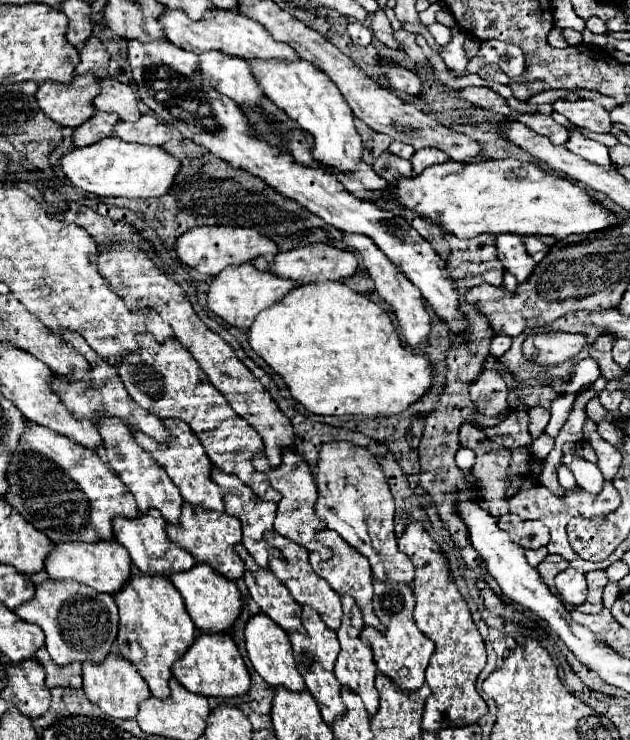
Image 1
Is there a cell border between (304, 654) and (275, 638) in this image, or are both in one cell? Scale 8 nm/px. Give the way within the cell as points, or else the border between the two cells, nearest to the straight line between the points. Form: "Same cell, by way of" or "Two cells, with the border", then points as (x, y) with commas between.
Two cells, with the border (288, 633), (292, 645), (294, 660), (297, 669), (299, 670), (299, 673), (303, 676), (303, 679), (305, 680), (306, 688)

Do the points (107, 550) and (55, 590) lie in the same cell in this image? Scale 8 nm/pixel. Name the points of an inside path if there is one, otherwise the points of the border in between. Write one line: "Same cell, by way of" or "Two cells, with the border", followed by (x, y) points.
Two cells, with the border (50, 578), (61, 581), (77, 581), (77, 583), (88, 585), (90, 588), (95, 589), (95, 591), (110, 593), (111, 595), (114, 595)

